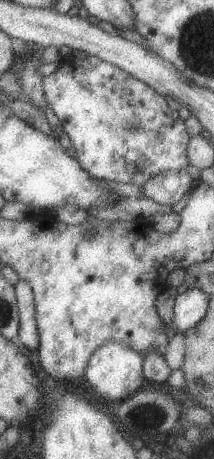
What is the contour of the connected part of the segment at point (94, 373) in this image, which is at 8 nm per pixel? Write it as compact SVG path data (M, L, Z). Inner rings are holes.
M107 340L103 346L99 346L95 350L89 368L87 368L86 378L92 389L103 399L113 400L119 404L127 398L133 397L145 384L144 361L145 355L137 352L135 348L115 342L115 340Z

